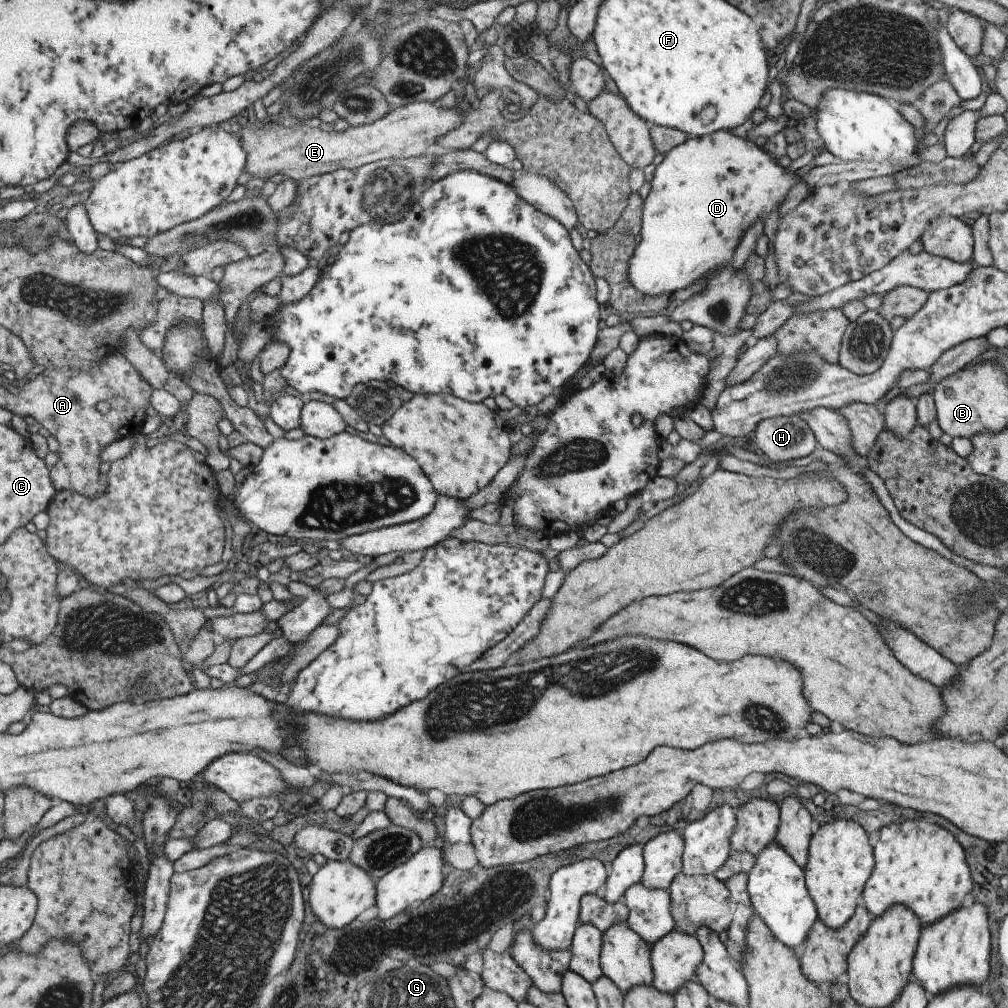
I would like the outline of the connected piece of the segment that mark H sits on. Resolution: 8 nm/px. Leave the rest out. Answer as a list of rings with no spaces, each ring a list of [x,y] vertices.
[[[791,415],[762,420],[754,428],[750,446],[769,461],[788,462],[809,456],[817,442],[809,425]]]

